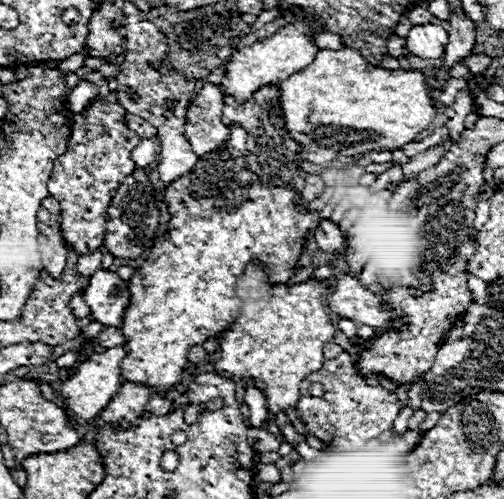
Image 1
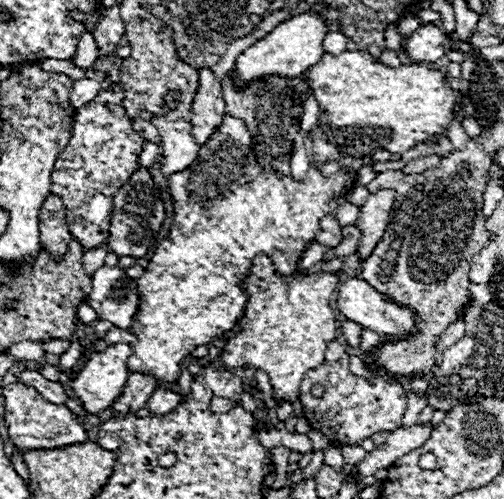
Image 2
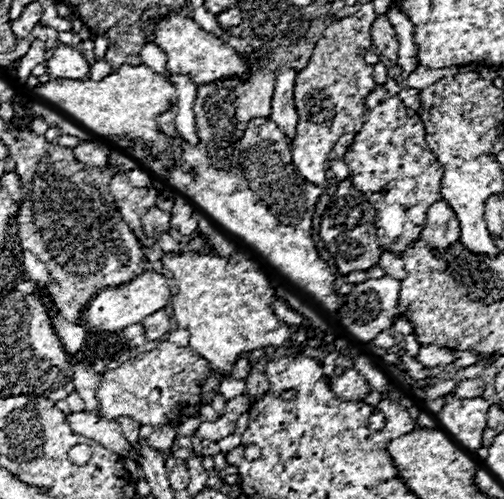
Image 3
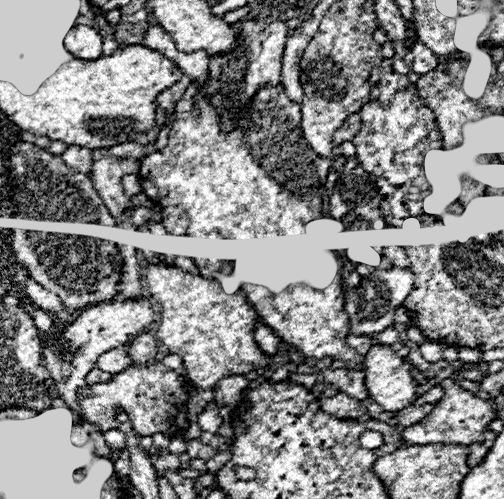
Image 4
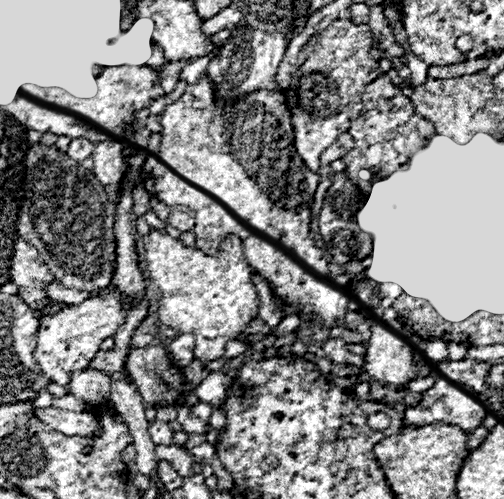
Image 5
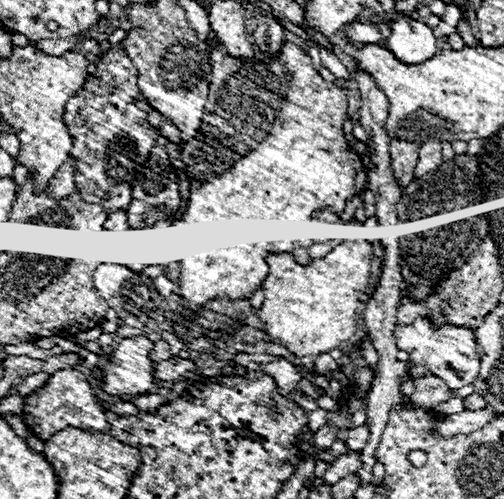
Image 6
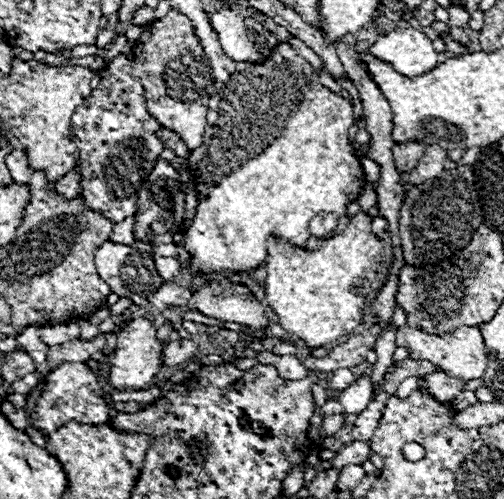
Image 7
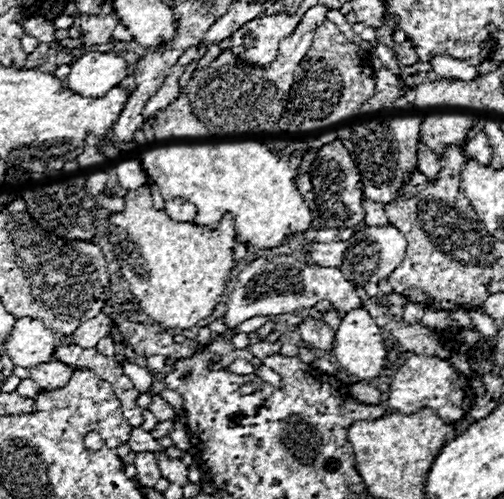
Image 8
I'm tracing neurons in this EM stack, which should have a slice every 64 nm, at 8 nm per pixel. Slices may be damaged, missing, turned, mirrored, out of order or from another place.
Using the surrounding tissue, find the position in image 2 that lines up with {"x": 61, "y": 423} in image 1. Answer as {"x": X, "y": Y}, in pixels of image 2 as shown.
{"x": 61, "y": 423}

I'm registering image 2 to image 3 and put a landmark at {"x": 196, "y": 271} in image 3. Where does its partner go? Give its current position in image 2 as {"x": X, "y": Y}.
{"x": 317, "y": 283}

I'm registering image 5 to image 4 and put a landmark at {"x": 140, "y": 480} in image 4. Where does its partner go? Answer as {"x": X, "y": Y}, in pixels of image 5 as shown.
{"x": 144, "y": 463}

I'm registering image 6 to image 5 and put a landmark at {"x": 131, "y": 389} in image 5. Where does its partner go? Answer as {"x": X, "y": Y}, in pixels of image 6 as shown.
{"x": 378, "y": 402}

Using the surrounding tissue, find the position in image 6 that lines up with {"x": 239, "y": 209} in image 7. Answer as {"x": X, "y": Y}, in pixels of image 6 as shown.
{"x": 238, "y": 198}

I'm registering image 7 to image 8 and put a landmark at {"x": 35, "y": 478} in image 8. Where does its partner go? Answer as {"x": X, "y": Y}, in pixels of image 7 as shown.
{"x": 467, "y": 485}

